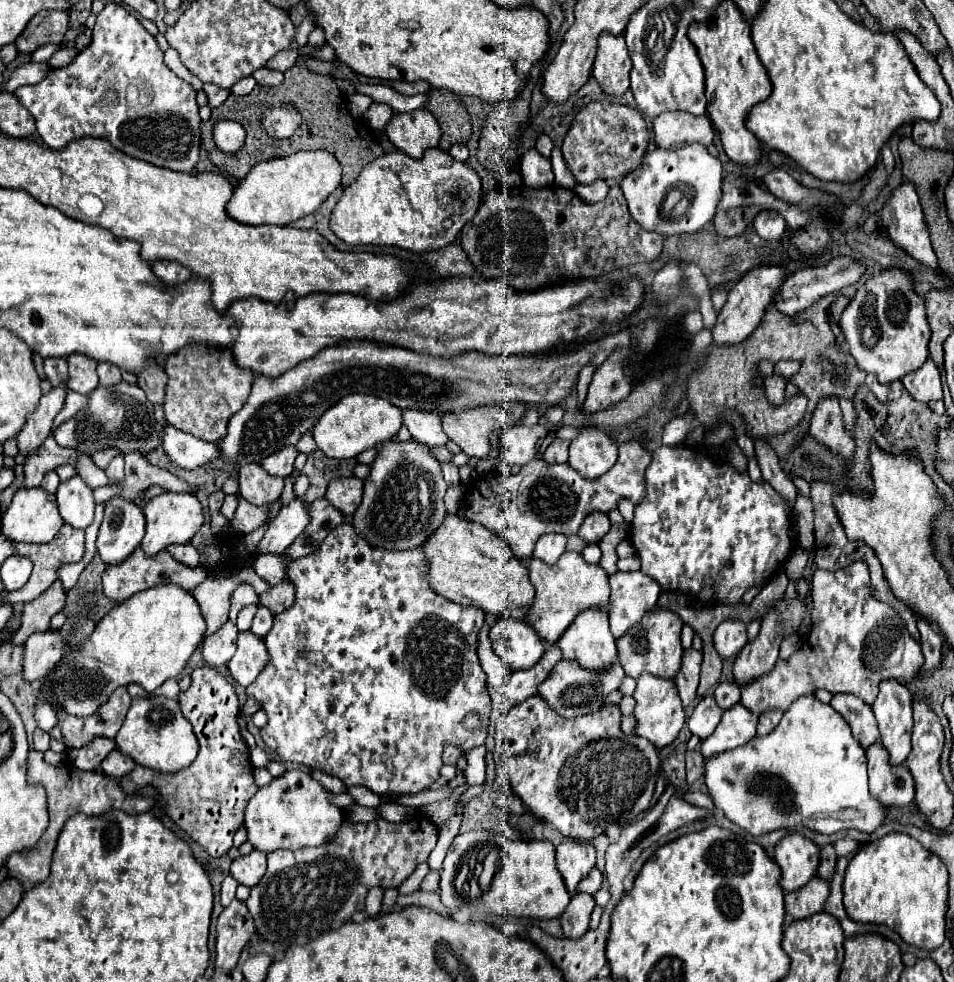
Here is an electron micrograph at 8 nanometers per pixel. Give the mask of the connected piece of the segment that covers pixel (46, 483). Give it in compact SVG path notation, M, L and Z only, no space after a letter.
M52 469L52 471L48 471L48 473L44 475L40 487L42 487L44 491L48 491L48 493L54 493L54 491L58 489L58 483L60 483L60 477L58 477L56 469Z

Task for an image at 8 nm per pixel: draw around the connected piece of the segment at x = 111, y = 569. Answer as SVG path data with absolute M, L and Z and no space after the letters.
M140 547L134 549L134 553L118 563L118 565L108 565L106 571L102 573L102 583L104 583L104 595L112 601L126 601L130 599L132 595L140 593L140 591L146 591L150 587L156 587L160 583L172 583L172 585L178 585L182 587L184 591L192 591L194 587L198 587L202 581L206 579L206 573L202 567L196 567L196 569L190 569L190 567L182 567L182 563L178 563L168 551L160 551L156 557L146 557L144 551Z

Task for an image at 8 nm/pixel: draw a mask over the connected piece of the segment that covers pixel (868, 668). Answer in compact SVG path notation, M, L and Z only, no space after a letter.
M858 561L840 571L816 571L810 595L812 629L808 645L803 645L789 659L778 659L772 673L742 687L742 705L754 713L772 709L786 711L800 695L812 695L818 689L830 693L852 693L872 705L878 695L878 683L896 679L908 685L924 665L920 645L908 635L906 625L892 607L872 597L866 563Z

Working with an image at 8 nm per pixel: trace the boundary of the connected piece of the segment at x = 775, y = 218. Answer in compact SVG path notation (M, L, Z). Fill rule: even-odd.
M762 211L756 219L754 219L754 227L756 233L762 239L780 239L784 229L786 229L786 221L776 213L776 211Z

